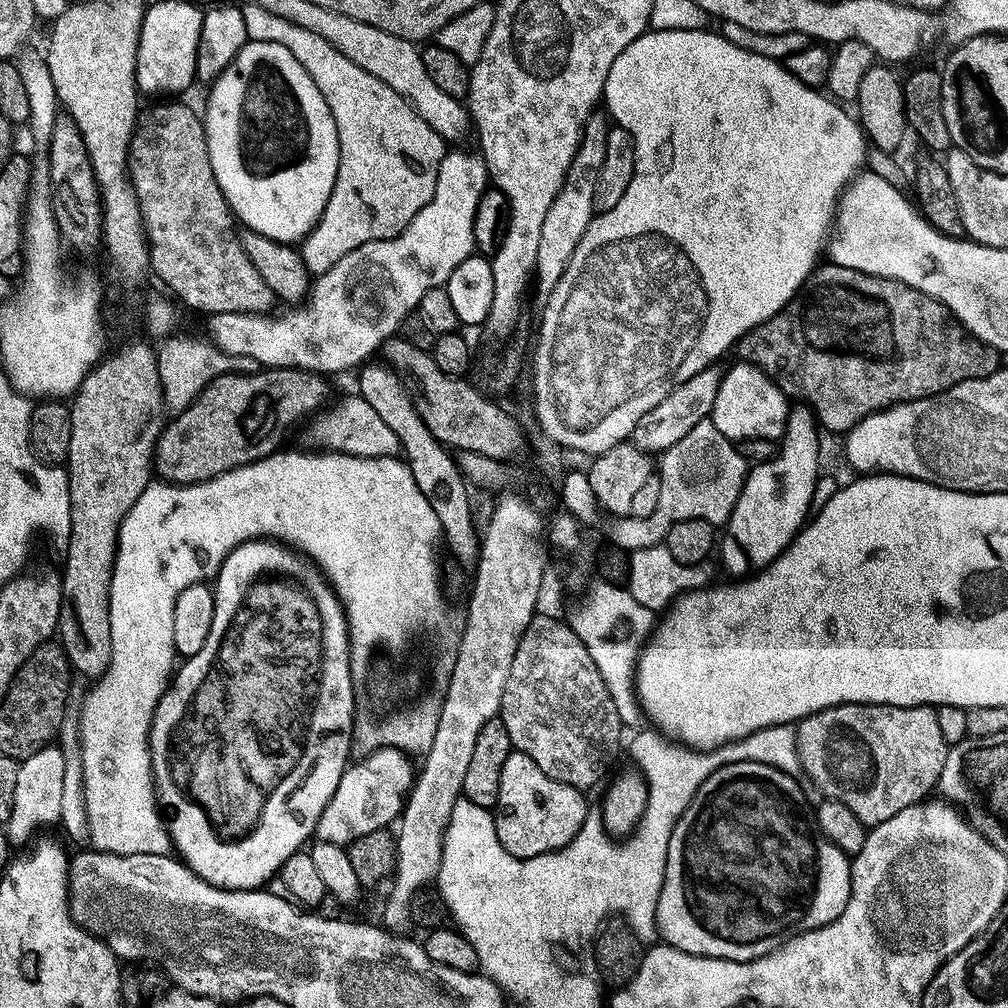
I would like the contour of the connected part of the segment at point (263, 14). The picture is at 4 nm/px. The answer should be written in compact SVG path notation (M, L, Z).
M251 2L245 3L243 10L248 39L278 42L278 46L286 46L302 62L302 70L322 90L338 130L340 157L334 190L330 190L326 210L322 210L318 222L298 248L309 273L319 274L330 270L338 258L346 258L350 250L358 250L366 242L389 240L406 230L414 214L434 194L446 142L386 82L354 66L326 38L318 38L318 34L294 26L286 18L274 18L274 14Z

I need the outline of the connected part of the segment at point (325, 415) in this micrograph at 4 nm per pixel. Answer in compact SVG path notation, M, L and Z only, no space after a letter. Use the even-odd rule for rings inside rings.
M359 394L344 396L337 404L331 404L311 417L312 429L308 436L312 439L313 449L341 452L358 458L392 458L401 451L399 438L395 436L394 430L390 430L390 426L386 426L386 422L378 418L378 414Z

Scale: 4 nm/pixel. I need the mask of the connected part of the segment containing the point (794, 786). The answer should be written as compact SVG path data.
M762 762L724 764L698 786L670 834L656 926L663 943L695 956L757 960L802 932L834 922L850 898L849 857L814 827L814 812L803 804L801 781Z

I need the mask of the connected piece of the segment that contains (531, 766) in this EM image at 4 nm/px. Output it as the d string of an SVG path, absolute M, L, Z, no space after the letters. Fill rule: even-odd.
M513 750L502 765L502 780L494 809L498 842L519 860L545 856L566 847L578 830L582 830L584 819L588 817L590 804L584 798L583 791L548 778L533 759Z

